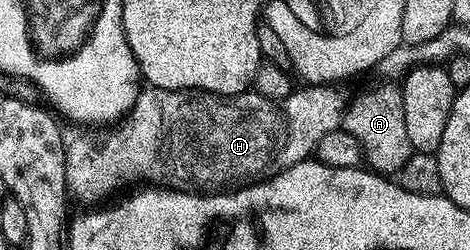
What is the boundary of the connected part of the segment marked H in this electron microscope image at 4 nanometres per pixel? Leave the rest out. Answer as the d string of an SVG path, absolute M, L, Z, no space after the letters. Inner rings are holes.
M313 84L309 90L294 89L288 94L283 103L283 108L276 102L267 100L255 92L243 94L212 94L206 90L164 90L158 86L145 88L138 93L133 109L124 115L116 124L110 125L106 134L81 134L78 138L70 137L65 148L65 167L67 168L66 187L73 190L81 198L97 198L116 186L123 186L135 178L142 178L142 183L152 184L154 187L165 187L170 190L184 190L187 194L219 194L230 190L242 190L244 186L253 186L256 182L263 182L267 178L274 178L279 172L291 168L295 164L306 161L316 151L317 146L329 132L342 129L347 98L340 94L338 87L333 84Z

